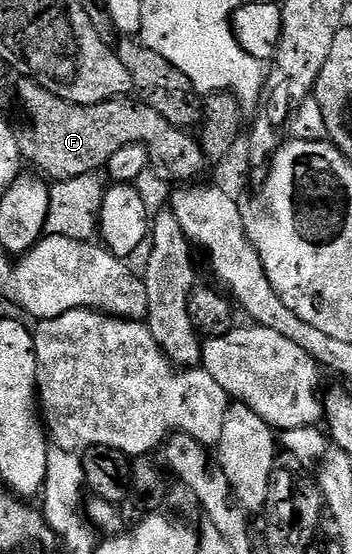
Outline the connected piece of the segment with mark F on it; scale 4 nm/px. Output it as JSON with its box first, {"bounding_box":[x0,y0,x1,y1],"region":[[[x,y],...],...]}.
{"bounding_box":[19,77,210,185],"region":[[[28,77],[23,80],[20,87],[20,103],[24,106],[24,111],[28,114],[28,119],[32,122],[32,131],[19,136],[20,153],[25,160],[28,159],[37,167],[37,172],[43,173],[49,180],[59,181],[70,178],[81,177],[82,174],[90,174],[92,171],[99,171],[107,168],[108,162],[118,149],[141,146],[148,152],[151,166],[156,167],[156,171],[164,179],[169,179],[172,185],[188,185],[203,173],[210,163],[204,158],[203,149],[195,138],[187,130],[170,125],[154,109],[147,107],[145,103],[133,101],[128,97],[111,99],[98,105],[83,107],[77,103],[66,101],[54,93],[50,93],[45,87],[37,83],[35,79]]]}

